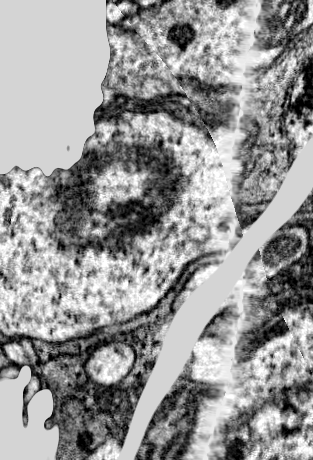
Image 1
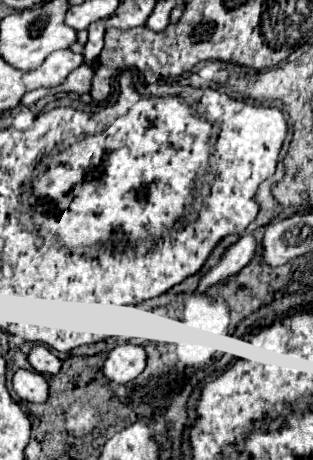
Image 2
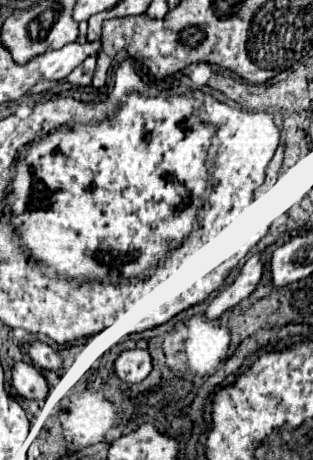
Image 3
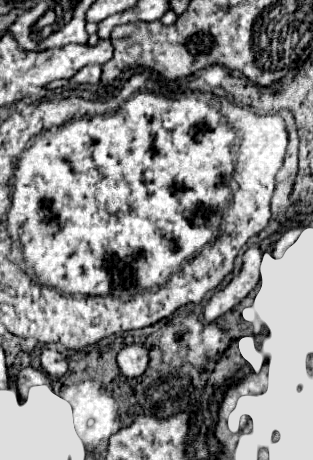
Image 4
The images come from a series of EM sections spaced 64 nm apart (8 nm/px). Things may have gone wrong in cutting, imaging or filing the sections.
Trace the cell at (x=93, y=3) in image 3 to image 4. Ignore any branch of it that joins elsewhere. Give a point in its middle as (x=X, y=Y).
(x=112, y=3)

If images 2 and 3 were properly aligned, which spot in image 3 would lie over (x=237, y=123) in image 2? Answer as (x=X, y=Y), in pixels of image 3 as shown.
(x=223, y=132)

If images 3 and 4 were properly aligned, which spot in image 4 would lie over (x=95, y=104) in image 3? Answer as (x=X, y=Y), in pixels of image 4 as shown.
(x=100, y=109)

